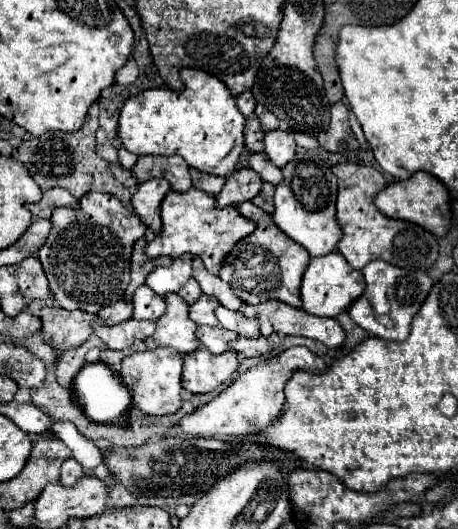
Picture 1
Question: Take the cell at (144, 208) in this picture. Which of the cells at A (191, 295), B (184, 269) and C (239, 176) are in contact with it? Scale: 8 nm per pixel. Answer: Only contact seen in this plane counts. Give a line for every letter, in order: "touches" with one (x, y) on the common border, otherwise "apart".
A: apart
B: apart
C: apart

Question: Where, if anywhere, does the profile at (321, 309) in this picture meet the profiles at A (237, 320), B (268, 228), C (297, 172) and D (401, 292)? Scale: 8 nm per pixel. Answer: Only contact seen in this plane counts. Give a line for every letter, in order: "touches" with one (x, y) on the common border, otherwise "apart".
A: apart
B: touches (300, 282)
C: touches (324, 254)
D: touches (362, 292)

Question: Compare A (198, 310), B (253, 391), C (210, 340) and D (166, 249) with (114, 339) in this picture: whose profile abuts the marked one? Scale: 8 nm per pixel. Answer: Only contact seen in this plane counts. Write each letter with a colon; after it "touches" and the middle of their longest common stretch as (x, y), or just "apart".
A: apart
B: apart
C: apart
D: apart

